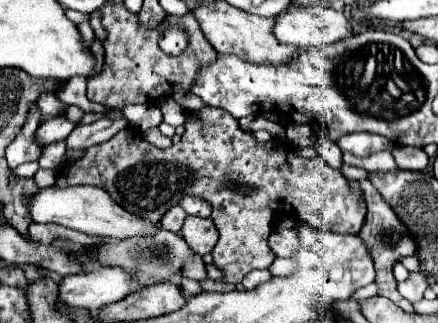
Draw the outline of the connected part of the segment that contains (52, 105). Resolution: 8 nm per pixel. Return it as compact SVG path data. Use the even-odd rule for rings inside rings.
M43 93L43 97L39 97L39 101L37 101L37 107L39 107L39 113L41 113L39 123L45 123L45 121L49 121L53 117L65 117L69 105L65 105L53 93Z

